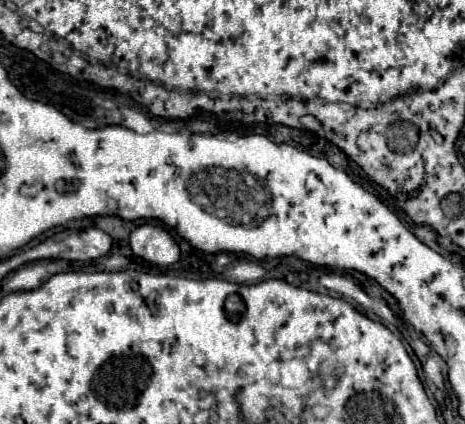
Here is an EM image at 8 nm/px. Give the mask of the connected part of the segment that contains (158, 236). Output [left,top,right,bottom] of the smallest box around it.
[130,223,180,267]

